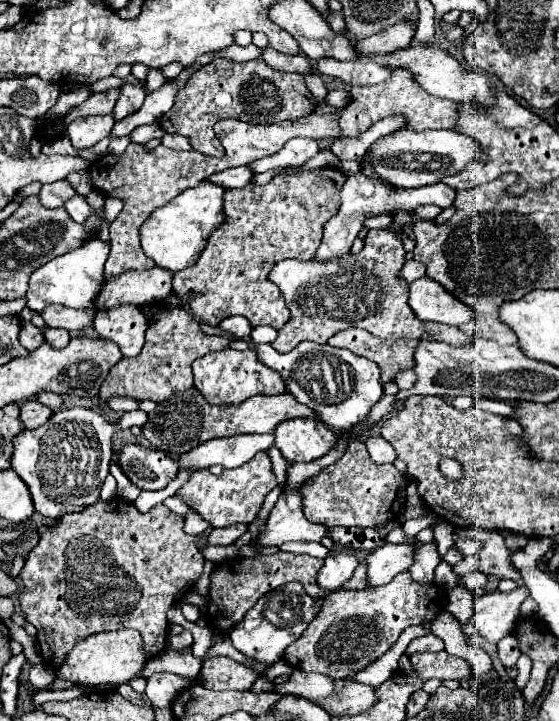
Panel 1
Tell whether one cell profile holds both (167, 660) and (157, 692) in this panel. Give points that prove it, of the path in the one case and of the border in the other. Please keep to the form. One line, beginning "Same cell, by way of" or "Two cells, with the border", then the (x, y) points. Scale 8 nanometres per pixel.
Two cells, with the border (147, 678), (154, 675), (154, 673), (170, 672), (175, 673), (176, 675), (181, 675), (182, 677), (197, 679)

